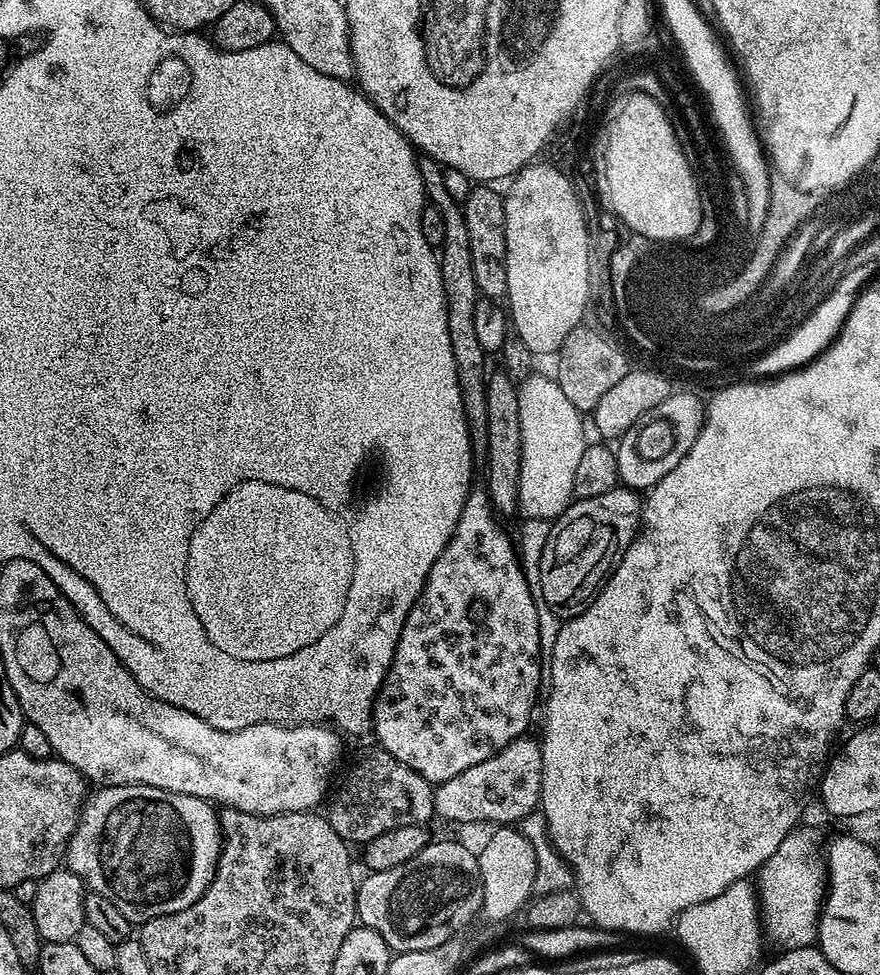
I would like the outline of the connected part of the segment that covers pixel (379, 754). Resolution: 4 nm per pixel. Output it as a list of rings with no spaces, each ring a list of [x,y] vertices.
[[[376,746],[373,749],[373,752],[368,752],[353,762],[352,769],[341,778],[337,788],[335,785],[331,789],[326,800],[326,815],[330,826],[338,830],[345,842],[353,845],[356,843],[358,846],[364,846],[368,841],[396,827],[427,825],[428,819],[433,819],[436,810],[433,785],[422,778],[422,774],[414,774],[410,766],[402,766],[398,758],[394,758],[383,748]]]

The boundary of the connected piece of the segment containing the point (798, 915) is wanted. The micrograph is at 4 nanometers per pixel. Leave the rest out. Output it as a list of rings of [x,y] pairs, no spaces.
[[[805,826],[797,827],[786,838],[782,838],[782,846],[770,854],[770,858],[760,867],[758,873],[758,897],[763,931],[767,939],[777,944],[777,949],[807,948],[817,943],[816,931],[820,925],[820,905],[826,895],[826,868],[822,863],[820,840]]]

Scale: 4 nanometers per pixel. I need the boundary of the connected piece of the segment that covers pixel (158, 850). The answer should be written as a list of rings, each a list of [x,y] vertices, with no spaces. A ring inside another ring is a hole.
[[[113,784],[97,787],[95,791],[85,799],[80,821],[68,843],[68,871],[78,874],[91,891],[102,894],[102,898],[110,898],[110,902],[133,922],[194,906],[210,886],[218,866],[222,837],[217,809],[197,796],[167,792],[145,784]]]

